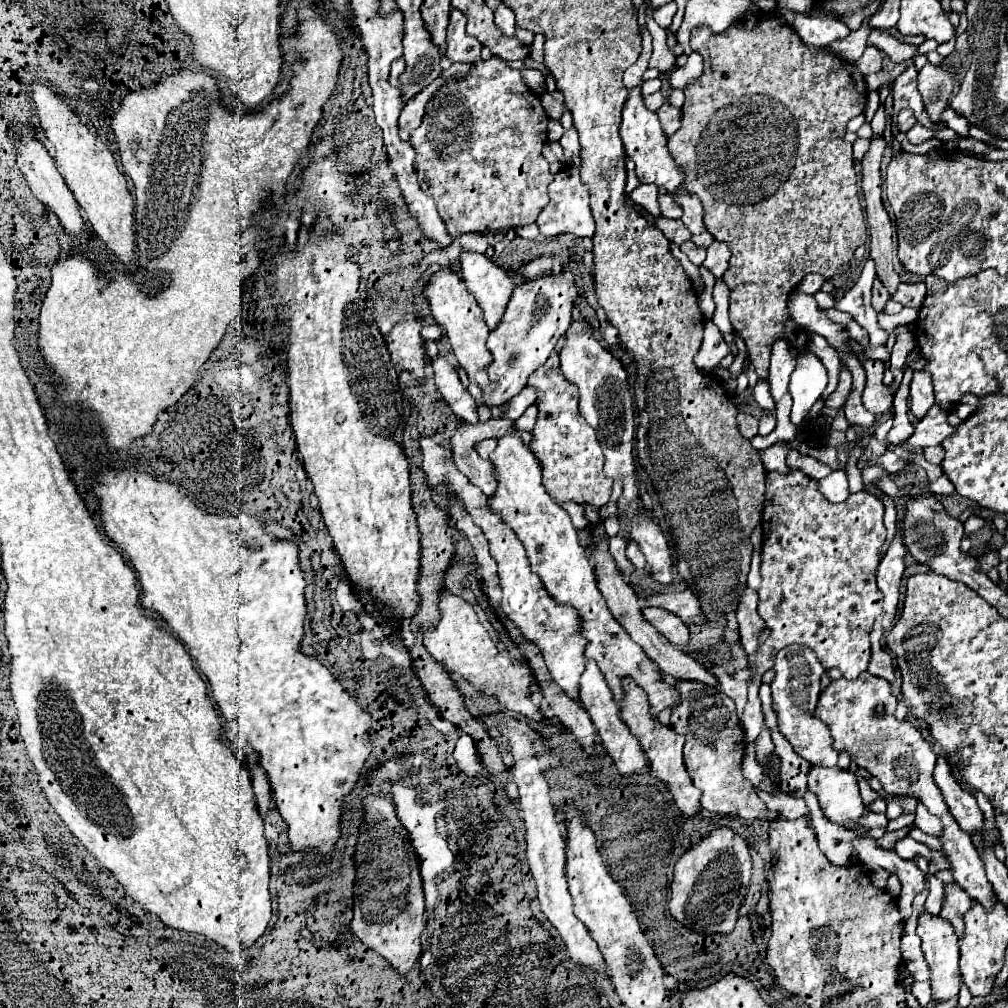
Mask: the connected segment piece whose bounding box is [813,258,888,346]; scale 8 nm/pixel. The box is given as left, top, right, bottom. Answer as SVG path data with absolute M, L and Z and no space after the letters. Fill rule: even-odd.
M872 258L866 260L862 268L862 276L856 282L856 286L849 290L841 300L836 300L832 294L817 292L814 298L818 300L820 308L836 308L836 310L846 310L855 321L868 332L869 345L876 346L882 344L882 340L888 338L885 330L878 324L878 314L870 304L870 286L872 286L872 276L876 276L874 262ZM858 292L858 294L852 294Z

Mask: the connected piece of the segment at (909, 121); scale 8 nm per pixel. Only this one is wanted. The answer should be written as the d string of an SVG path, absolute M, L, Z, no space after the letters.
M904 108L904 110L900 110L900 114L896 116L896 126L898 126L898 130L902 132L902 134L906 134L912 126L916 124L916 118L914 118L914 112L910 110L910 108Z

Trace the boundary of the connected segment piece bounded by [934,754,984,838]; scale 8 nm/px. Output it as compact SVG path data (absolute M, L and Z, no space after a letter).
M942 754L936 760L934 782L940 788L952 816L960 824L960 828L970 832L970 834L980 830L982 838L984 838L984 816L982 816L982 812L976 804L976 798L960 786L960 782L954 778L954 774L950 770L950 764L948 764L946 756L942 756Z

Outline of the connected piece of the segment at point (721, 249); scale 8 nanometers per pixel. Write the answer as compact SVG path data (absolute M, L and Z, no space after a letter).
M714 240L712 246L708 248L708 256L706 256L706 260L702 262L702 266L708 268L716 278L722 278L722 274L724 274L726 268L728 268L728 260L730 260L730 250L728 250L728 246Z

